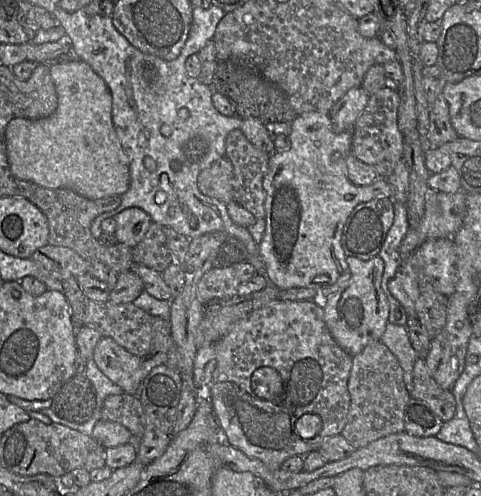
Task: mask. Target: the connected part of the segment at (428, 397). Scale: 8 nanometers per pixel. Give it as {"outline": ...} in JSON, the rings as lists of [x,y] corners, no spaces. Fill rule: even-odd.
{"outline":[[[418,358],[413,368],[414,387],[411,398],[425,401],[443,422],[455,415],[456,401],[451,390],[443,389],[431,376],[426,360]]]}

